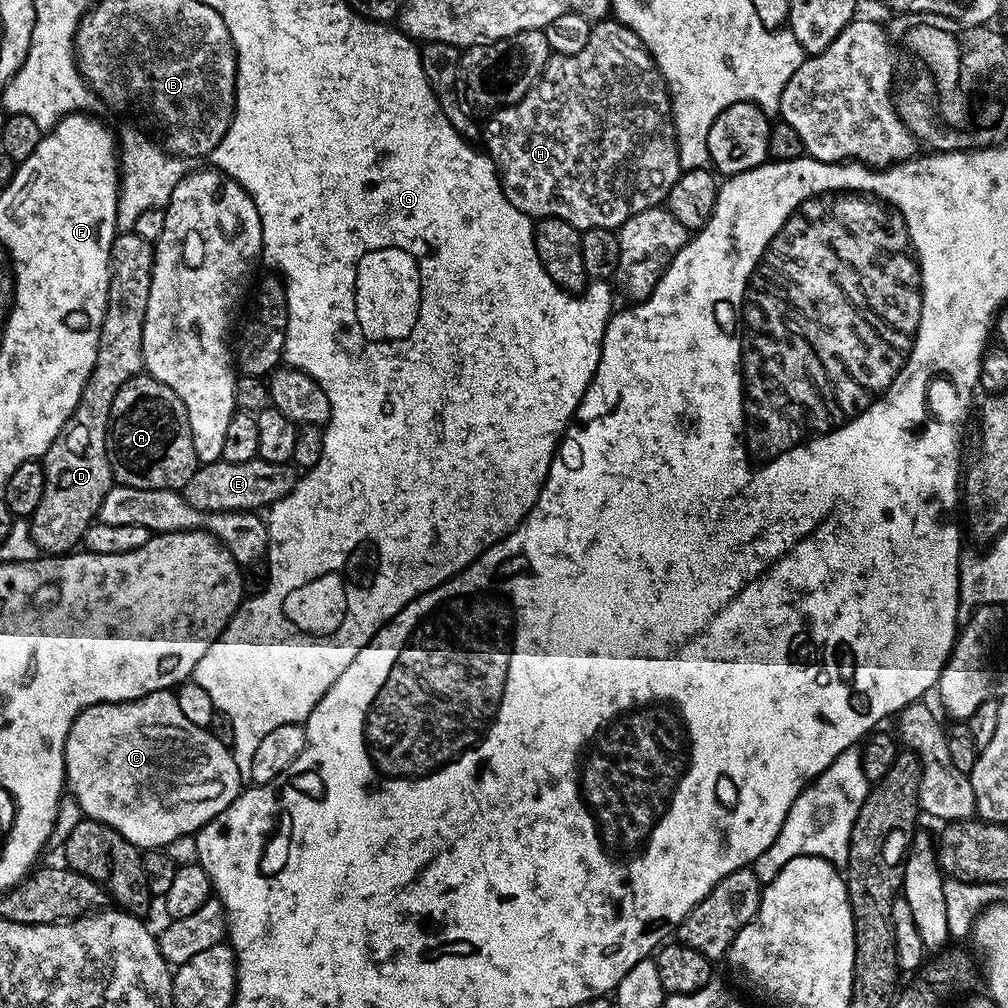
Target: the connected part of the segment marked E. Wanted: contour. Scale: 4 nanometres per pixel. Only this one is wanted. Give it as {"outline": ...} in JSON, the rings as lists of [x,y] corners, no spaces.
{"outline":[[[259,458],[250,462],[226,462],[218,459],[213,464],[200,464],[190,482],[186,482],[182,495],[190,502],[190,506],[194,506],[201,514],[256,512],[267,509],[286,494],[290,494],[297,479],[297,469],[291,463],[275,464]]]}

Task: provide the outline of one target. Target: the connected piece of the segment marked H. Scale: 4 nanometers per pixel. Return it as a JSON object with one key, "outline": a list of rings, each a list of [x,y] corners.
{"outline":[[[615,18],[597,20],[590,30],[590,42],[578,54],[569,56],[549,55],[546,66],[542,70],[539,80],[517,104],[508,104],[504,108],[495,109],[488,121],[482,124],[482,144],[487,155],[492,157],[496,166],[499,183],[504,189],[504,197],[510,201],[519,212],[525,212],[529,218],[543,218],[553,216],[570,222],[570,226],[581,230],[586,228],[619,229],[634,214],[642,210],[661,207],[668,196],[666,206],[678,218],[678,222],[690,232],[697,232],[707,222],[713,212],[714,202],[719,192],[717,177],[704,166],[694,166],[692,170],[680,177],[682,162],[678,158],[678,130],[672,121],[672,97],[668,95],[668,85],[664,83],[664,75],[656,69],[652,55],[644,49],[642,41],[631,30]]]}

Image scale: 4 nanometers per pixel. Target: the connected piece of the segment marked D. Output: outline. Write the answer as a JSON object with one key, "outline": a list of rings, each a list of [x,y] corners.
{"outline":[[[134,231],[117,234],[112,243],[112,266],[108,269],[108,301],[104,311],[104,321],[98,338],[98,354],[90,370],[90,378],[78,398],[78,406],[70,418],[60,428],[60,433],[44,451],[42,463],[46,490],[42,490],[42,502],[30,518],[31,536],[39,551],[44,554],[67,554],[83,541],[84,531],[97,519],[102,498],[114,486],[112,467],[108,461],[108,419],[110,406],[114,406],[114,394],[130,378],[141,375],[144,368],[142,354],[142,330],[146,322],[146,302],[150,302],[150,282],[152,281],[153,241],[142,238]]]}

